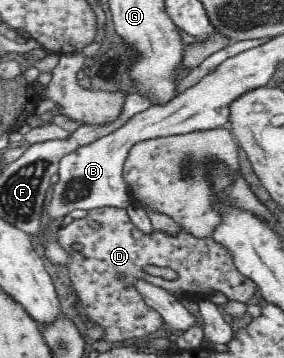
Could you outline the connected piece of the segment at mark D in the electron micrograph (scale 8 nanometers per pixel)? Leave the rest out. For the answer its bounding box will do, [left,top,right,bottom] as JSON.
[56,207,257,342]

